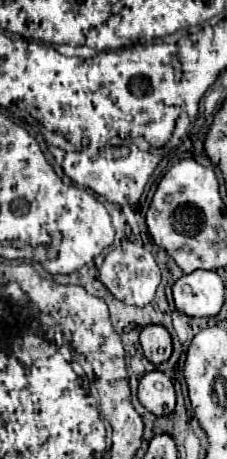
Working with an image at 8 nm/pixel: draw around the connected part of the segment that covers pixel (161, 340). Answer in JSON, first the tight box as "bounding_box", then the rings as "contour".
{"bounding_box":[140,324,172,364],"contour":[[[152,324],[152,326],[146,326],[142,332],[140,332],[140,342],[142,342],[142,350],[144,350],[144,356],[152,362],[152,364],[162,364],[170,358],[172,354],[172,338],[170,338],[170,332],[160,326],[160,324]]]}

